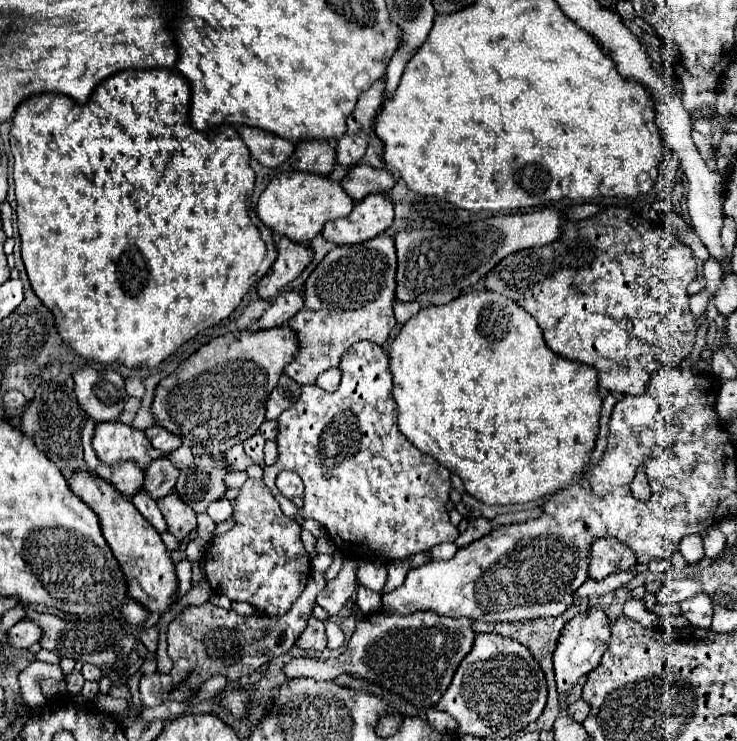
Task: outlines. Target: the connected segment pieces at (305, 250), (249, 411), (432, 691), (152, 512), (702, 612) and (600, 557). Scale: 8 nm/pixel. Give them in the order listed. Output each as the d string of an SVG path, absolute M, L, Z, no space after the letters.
M281 237L277 243L277 259L267 271L267 275L257 285L259 299L273 299L279 289L289 285L293 279L301 275L301 271L311 263L313 249L307 245L299 245L287 237Z
M273 327L267 331L237 331L217 337L203 345L197 353L185 359L177 371L169 377L161 379L155 397L151 403L151 413L155 421L171 431L173 435L181 437L181 441L189 447L199 445L207 453L225 453L235 443L243 443L245 439L253 437L259 431L259 425L265 421L265 401L283 375L283 367L291 361L295 353L295 337L287 327Z
M373 611L367 617L357 621L357 631L353 633L351 641L347 643L347 649L343 655L339 655L337 659L325 659L325 661L309 659L309 657L291 659L285 665L285 675L291 679L293 677L311 677L315 681L333 681L341 673L347 673L347 675L353 675L357 679L367 679L371 683L377 683L379 687L403 697L407 703L411 703L417 709L429 709L447 691L459 663L463 661L463 657L469 655L469 651L473 647L473 639L475 639L473 621L467 617L453 619L453 617L433 613L433 611L413 611L407 615Z
M137 493L133 499L133 505L137 507L137 511L157 529L157 533L163 533L167 531L167 525L165 525L165 519L157 507L155 501L151 501L151 497L143 497L143 493Z
M695 595L687 601L681 603L681 615L693 625L693 627L701 627L701 629L709 629L711 627L711 615L713 615L713 605L711 599L707 595Z
M613 537L599 539L591 547L589 577L595 581L601 581L617 571L633 571L637 569L637 565L639 565L637 557L627 545L615 541Z

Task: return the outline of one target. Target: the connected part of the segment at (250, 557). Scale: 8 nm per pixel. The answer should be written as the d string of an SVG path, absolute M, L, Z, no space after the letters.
M249 478L242 486L233 506L233 519L235 524L225 535L215 537L209 543L209 549L205 553L205 577L211 585L211 589L219 595L229 597L231 601L245 601L251 603L259 615L275 617L285 615L293 601L303 593L307 577L311 573L311 557L305 555L303 543L301 543L301 525L285 517L279 509L279 503L271 495L271 491L262 479Z

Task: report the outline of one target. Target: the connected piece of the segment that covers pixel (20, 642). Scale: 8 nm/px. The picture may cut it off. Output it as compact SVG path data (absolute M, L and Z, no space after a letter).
M29 619L19 621L9 631L9 643L15 645L17 649L27 649L33 643L37 643L41 637L43 637L43 629L35 621L29 621Z

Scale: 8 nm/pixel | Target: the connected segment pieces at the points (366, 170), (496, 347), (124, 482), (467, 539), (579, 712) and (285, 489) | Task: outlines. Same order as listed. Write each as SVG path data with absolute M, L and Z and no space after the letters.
M359 163L347 171L341 181L341 187L353 201L361 201L367 195L381 193L387 195L395 185L393 175L387 169L375 169L365 163Z
M473 291L467 295L457 297L451 301L451 305L435 307L429 305L427 309L421 309L413 319L409 319L395 341L391 343L389 351L389 363L393 373L393 399L397 403L399 419L397 425L401 433L425 455L435 457L443 467L447 467L451 473L459 475L463 479L465 491L487 505L509 505L509 503L527 503L535 501L547 495L553 495L557 491L563 491L571 487L573 483L581 481L585 473L585 465L591 459L591 453L595 449L597 433L599 433L599 415L601 415L601 397L599 397L599 385L597 385L597 369L585 363L577 363L571 359L563 359L561 355L553 353L543 333L537 325L537 321L521 309L515 301L503 297L501 293L493 291Z
M101 463L93 473L95 477L111 483L127 499L131 499L143 485L143 469L131 463L123 463L123 465L103 465Z
M475 517L475 519L469 521L467 529L455 539L455 545L457 545L457 547L465 547L465 545L469 545L471 541L477 541L479 537L485 537L487 533L491 533L491 529L493 529L493 525L491 525L489 519L485 519L485 517Z
M579 699L579 701L575 701L575 703L571 703L569 705L569 709L571 709L571 715L575 717L575 721L583 721L583 719L587 719L587 715L589 715L589 711L591 711L591 707L583 701L583 699Z
M284 470L276 479L276 486L289 500L303 498L304 485L301 478L293 471Z

